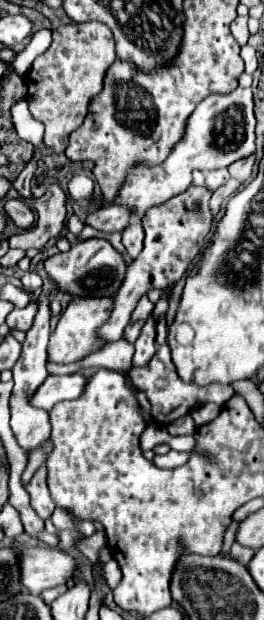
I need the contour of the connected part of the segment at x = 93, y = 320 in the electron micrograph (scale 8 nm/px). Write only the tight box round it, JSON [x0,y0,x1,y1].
[48,296,112,364]

